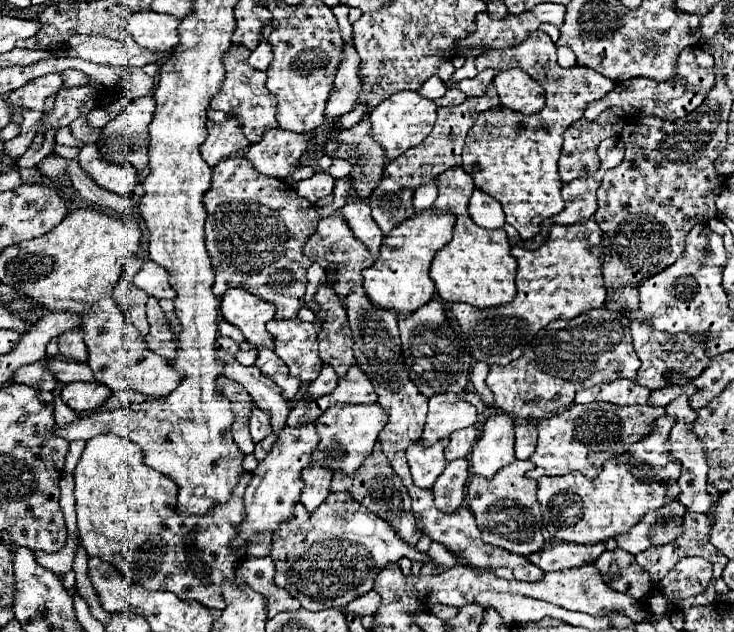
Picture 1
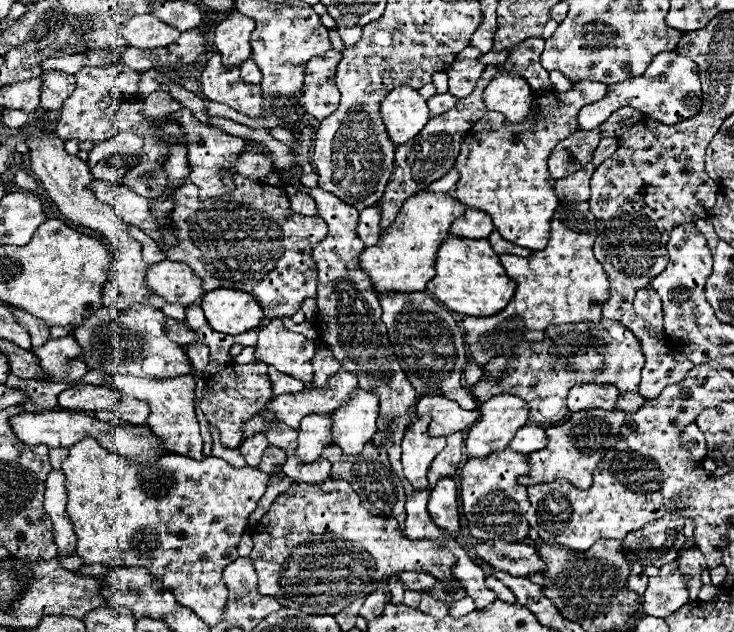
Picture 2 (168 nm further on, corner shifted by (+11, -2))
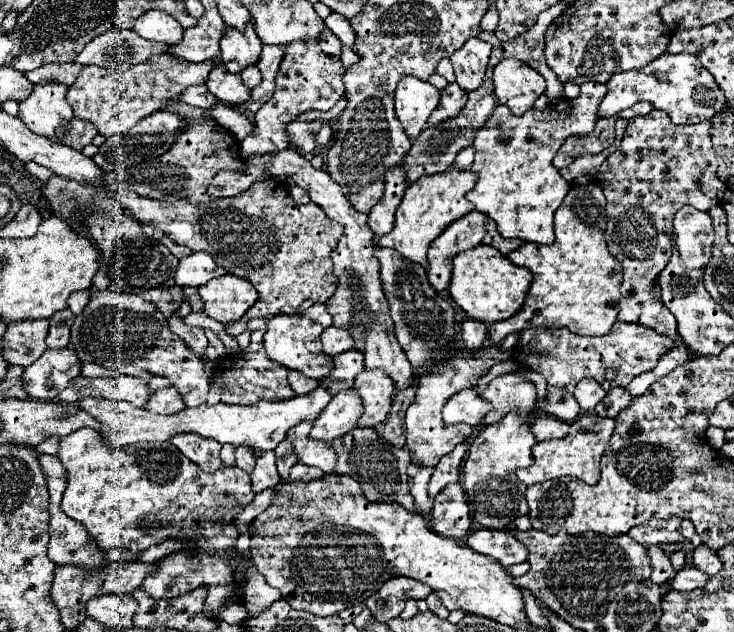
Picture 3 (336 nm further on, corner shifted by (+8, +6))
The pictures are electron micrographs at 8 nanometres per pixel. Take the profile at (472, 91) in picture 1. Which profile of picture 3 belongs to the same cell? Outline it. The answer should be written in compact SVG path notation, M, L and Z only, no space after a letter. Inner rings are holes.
M469 38L461 50L453 52L451 62L455 68L457 84L461 88L471 92L481 86L489 62L489 54L491 54L491 44L479 38Z

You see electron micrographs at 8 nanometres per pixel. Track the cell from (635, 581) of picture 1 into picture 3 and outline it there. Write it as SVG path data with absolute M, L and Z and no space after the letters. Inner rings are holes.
M651 546L649 548L649 556L651 556L651 564L653 564L653 574L651 574L651 580L655 584L663 584L667 582L671 576L675 576L675 570L669 562L669 556L657 548L657 546Z

